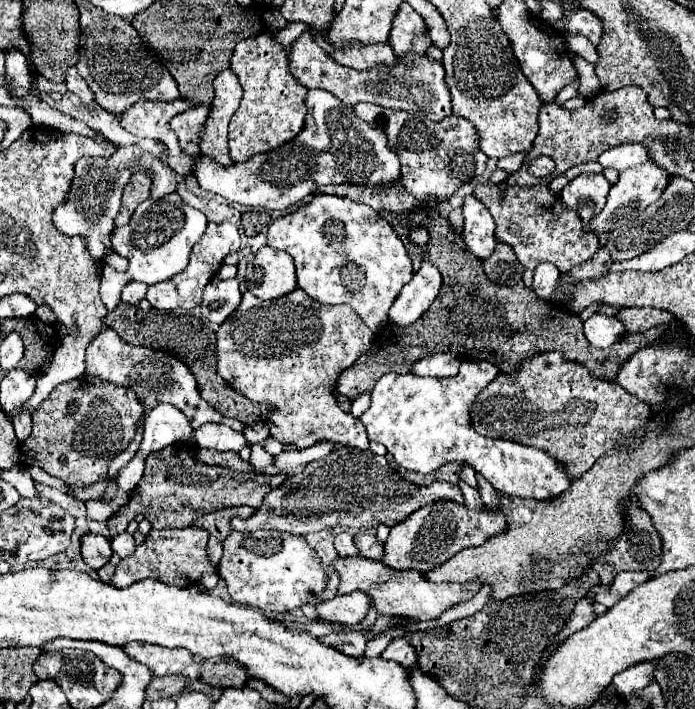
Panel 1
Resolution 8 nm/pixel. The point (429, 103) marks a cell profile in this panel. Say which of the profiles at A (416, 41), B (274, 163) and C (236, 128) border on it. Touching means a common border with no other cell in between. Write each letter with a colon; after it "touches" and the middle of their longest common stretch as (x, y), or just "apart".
A: touches (411, 52)
B: touches (333, 95)
C: touches (292, 73)

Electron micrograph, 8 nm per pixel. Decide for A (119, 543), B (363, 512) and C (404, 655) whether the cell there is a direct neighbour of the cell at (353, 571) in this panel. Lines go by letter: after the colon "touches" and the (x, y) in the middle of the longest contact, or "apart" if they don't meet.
A: apart
B: apart
C: apart

